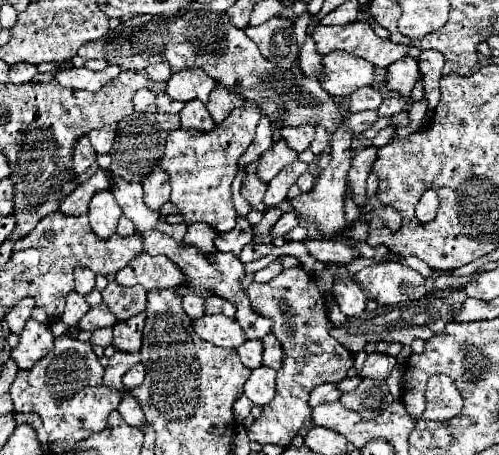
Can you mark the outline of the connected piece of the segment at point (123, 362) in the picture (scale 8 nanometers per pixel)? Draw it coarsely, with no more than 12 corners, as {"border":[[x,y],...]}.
{"border":[[115,351],[105,367],[103,383],[123,391],[121,377],[137,365],[141,353]]}

